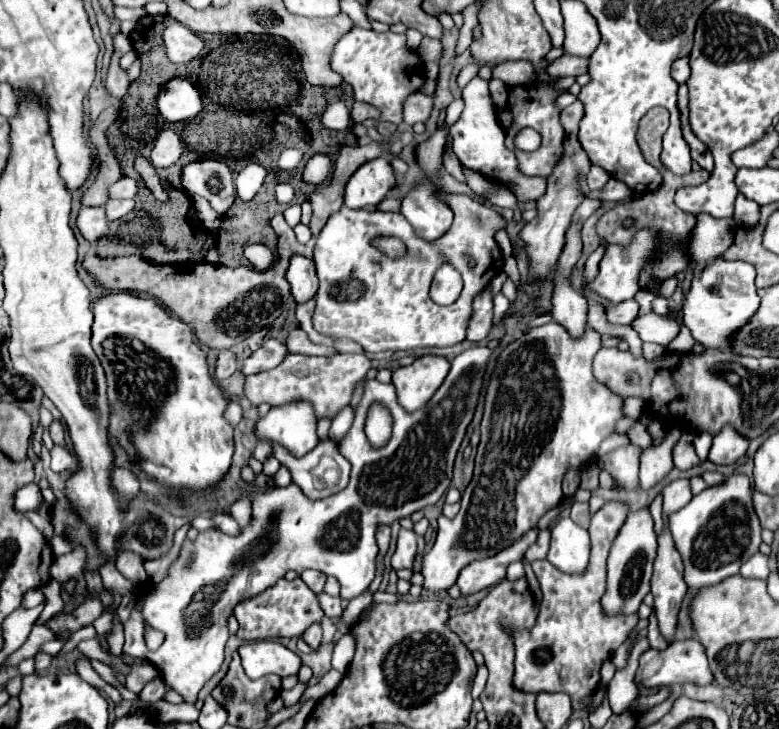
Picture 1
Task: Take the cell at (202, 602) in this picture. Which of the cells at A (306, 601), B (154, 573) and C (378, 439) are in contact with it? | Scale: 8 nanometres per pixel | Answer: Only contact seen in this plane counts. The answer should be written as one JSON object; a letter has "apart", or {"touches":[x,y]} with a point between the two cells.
{"A":{"touches":[258,594]},"B":{"touches":[172,562]},"C":{"touches":[391,429]}}

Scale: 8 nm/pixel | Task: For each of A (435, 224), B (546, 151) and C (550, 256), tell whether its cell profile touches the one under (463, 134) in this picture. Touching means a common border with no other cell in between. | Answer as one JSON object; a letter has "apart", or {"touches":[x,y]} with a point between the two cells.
{"A":"apart","B":{"touches":[518,160]},"C":{"touches":[545,191]}}

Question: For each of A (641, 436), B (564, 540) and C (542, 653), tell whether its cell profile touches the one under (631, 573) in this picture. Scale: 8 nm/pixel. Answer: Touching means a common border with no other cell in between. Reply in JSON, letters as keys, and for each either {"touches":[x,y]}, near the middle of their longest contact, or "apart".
{"A":"apart","B":"apart","C":{"touches":[606,576]}}

